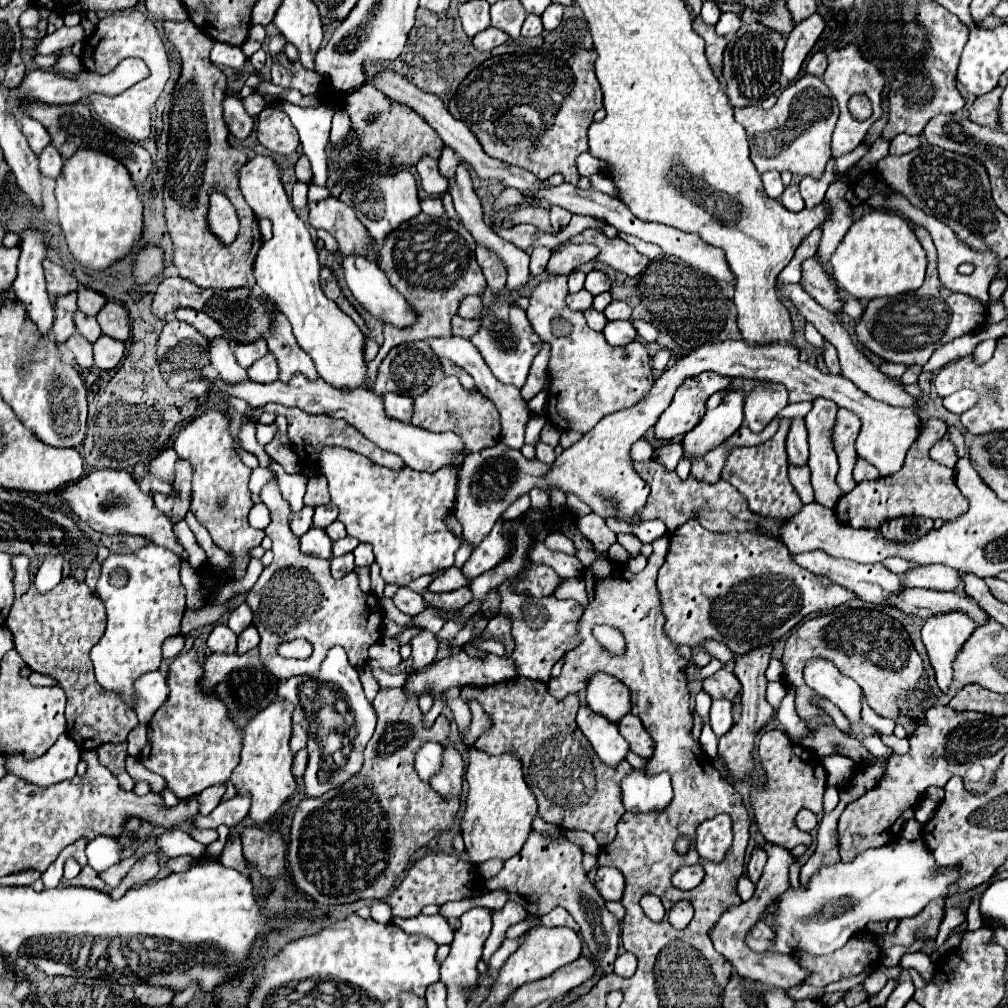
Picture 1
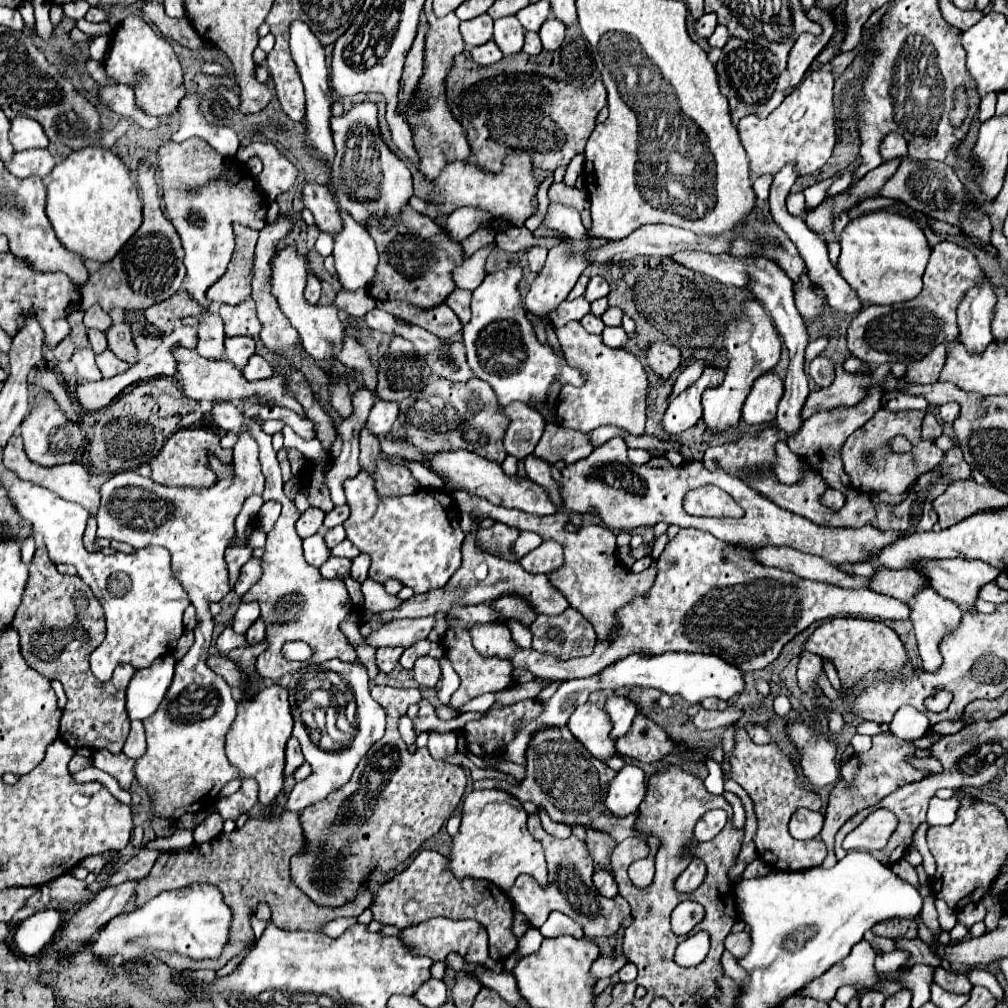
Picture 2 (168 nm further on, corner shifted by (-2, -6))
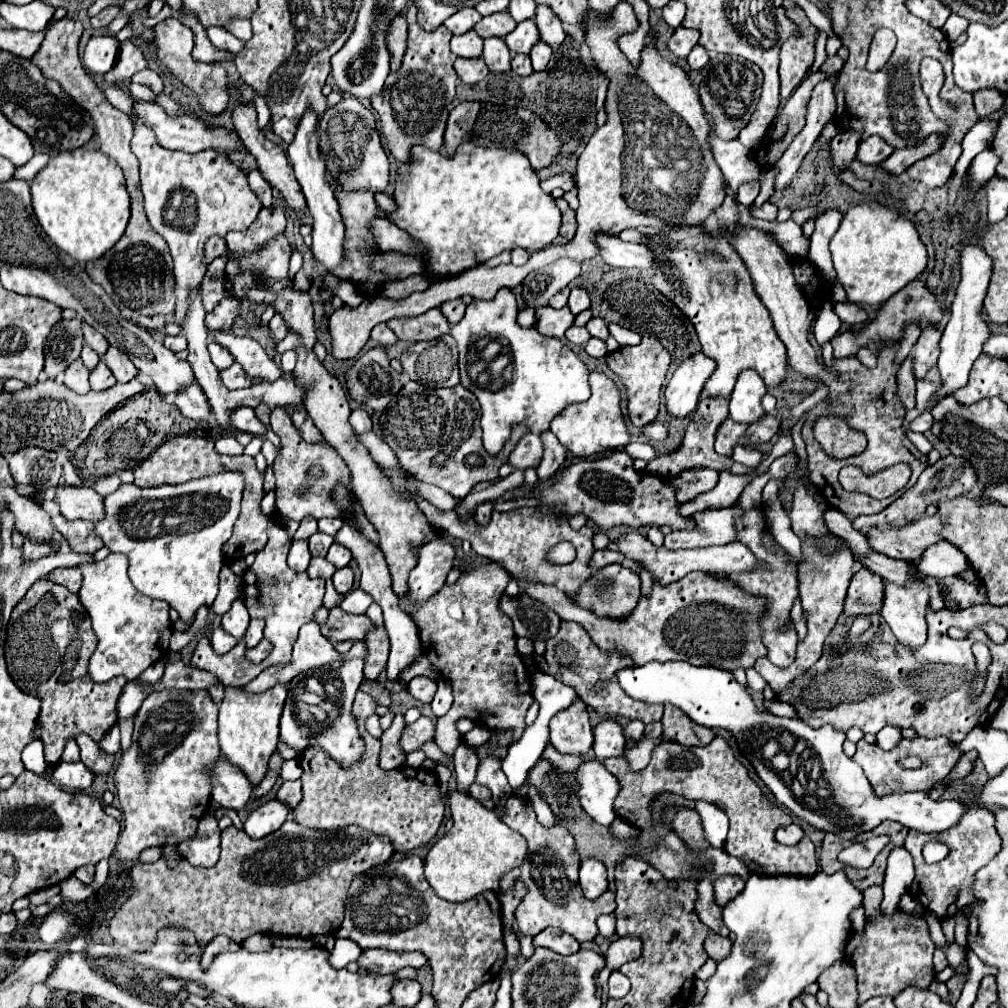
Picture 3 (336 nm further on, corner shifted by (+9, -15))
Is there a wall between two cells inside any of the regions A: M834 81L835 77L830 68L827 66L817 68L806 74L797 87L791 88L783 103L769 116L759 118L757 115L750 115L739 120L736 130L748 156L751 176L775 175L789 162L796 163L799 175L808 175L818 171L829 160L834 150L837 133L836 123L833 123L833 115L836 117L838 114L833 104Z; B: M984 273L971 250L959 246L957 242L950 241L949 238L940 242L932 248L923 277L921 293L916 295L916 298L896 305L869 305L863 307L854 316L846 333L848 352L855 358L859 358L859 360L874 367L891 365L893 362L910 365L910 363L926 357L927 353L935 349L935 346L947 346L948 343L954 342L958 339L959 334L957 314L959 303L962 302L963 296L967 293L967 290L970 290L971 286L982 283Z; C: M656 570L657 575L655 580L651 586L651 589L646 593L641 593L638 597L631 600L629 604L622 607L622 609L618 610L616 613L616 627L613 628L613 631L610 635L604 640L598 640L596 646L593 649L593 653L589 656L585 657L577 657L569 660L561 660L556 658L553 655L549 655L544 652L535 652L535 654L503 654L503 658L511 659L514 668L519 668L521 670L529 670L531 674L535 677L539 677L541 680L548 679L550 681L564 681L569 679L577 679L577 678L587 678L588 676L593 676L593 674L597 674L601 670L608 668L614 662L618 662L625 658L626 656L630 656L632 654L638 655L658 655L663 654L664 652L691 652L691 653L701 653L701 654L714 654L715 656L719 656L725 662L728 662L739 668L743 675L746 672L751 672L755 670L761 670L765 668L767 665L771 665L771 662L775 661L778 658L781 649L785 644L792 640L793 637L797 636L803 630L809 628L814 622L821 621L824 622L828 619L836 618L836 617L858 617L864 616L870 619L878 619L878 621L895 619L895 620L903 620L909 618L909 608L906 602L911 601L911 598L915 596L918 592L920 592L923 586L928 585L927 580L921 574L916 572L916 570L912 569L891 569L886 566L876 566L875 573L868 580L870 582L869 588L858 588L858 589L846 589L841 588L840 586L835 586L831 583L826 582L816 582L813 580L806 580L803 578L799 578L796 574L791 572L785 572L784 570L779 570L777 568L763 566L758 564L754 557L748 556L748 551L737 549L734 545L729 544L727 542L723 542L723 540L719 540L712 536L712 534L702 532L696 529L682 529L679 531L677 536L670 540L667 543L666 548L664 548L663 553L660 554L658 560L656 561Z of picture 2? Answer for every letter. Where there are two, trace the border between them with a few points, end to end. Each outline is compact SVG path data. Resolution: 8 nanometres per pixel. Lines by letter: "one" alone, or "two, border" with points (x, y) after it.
A: one
B: one
C: two, border (868, 589), (887, 595), (905, 602)

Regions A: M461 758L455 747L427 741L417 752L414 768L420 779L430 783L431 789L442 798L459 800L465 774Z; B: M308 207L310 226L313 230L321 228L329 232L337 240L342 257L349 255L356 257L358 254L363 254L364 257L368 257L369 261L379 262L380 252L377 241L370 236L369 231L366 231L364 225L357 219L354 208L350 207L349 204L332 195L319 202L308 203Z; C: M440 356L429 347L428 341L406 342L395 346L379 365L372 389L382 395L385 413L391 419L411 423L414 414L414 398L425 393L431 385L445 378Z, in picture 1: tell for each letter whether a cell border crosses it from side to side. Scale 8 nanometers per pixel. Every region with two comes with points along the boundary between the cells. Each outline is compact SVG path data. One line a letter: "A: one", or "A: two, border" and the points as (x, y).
A: two, border (445, 746), (441, 752), (440, 769), (430, 779), (430, 782)
B: one
C: two, border (382, 395), (386, 392), (393, 392), (408, 395), (413, 399)

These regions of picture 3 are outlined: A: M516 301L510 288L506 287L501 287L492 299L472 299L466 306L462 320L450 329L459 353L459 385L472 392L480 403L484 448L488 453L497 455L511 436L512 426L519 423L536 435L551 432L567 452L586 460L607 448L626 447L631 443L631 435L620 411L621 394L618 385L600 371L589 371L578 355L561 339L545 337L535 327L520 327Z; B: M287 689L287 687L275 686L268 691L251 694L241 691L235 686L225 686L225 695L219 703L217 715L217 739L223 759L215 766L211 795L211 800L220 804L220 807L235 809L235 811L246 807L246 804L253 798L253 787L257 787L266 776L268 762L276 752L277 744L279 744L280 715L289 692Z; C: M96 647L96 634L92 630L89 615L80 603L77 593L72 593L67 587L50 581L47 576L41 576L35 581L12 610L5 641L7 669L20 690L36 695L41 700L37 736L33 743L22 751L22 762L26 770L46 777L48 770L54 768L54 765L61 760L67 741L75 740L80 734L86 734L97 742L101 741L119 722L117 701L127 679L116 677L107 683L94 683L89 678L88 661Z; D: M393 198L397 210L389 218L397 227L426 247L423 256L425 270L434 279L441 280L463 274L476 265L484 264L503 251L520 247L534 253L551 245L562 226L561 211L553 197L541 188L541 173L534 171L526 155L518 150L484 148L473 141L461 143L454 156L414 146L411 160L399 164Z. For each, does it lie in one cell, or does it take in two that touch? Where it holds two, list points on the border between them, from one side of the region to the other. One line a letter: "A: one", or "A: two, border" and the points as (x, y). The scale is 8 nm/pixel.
A: two, border (589, 371), (588, 397), (583, 401), (566, 405), (551, 419), (548, 430)
B: two, border (223, 758), (231, 762), (253, 786)
C: two, border (36, 736), (43, 743), (44, 758), (51, 766)
D: one

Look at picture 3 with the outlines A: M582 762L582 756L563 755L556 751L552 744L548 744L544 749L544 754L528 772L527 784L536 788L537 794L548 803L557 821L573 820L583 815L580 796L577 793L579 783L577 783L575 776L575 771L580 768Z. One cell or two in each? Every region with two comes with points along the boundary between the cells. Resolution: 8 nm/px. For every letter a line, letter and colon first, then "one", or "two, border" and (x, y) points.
A: two, border (541, 758), (544, 757), (559, 771), (574, 772)

